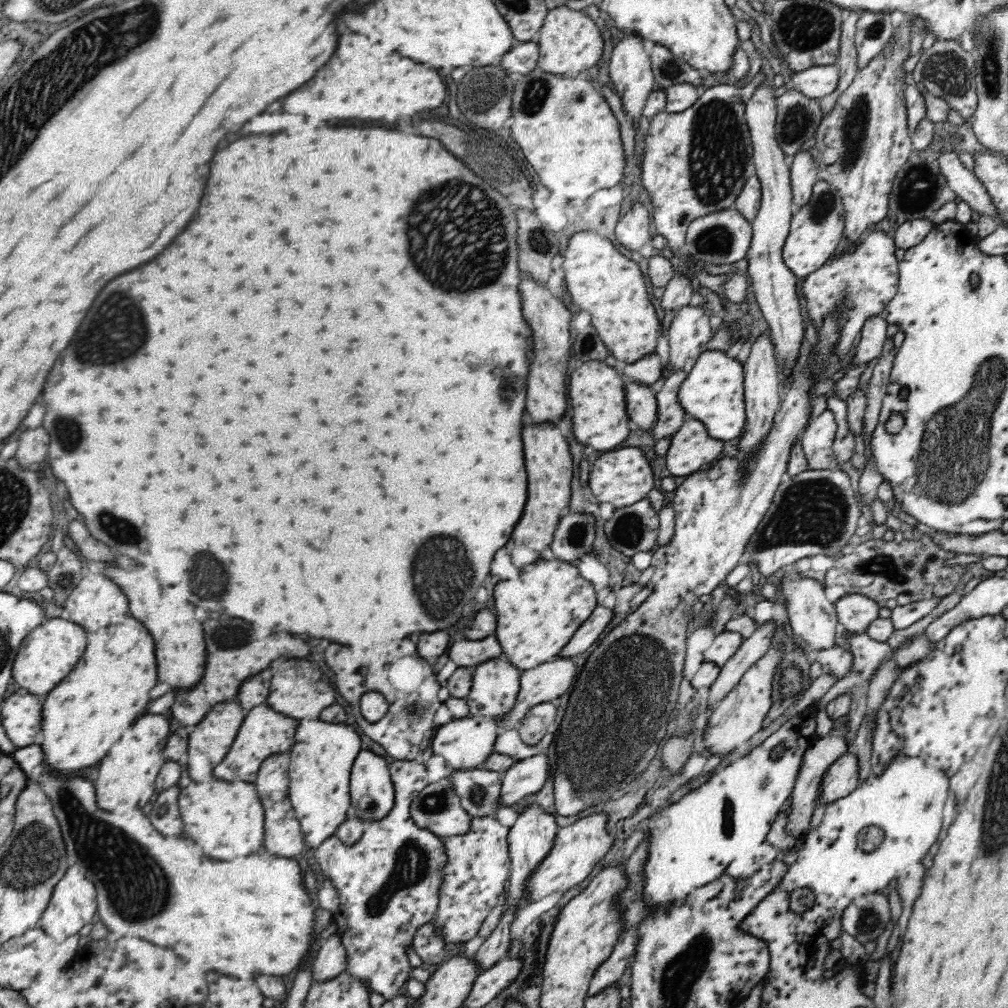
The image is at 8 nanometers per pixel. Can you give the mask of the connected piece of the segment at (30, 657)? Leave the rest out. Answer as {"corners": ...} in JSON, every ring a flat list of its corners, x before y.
{"corners":[[61,617,46,619,40,626,33,628,24,638,12,668,13,682,17,682,21,691,36,694,40,700,44,700,44,694,48,694,54,686,58,686,68,672,74,668,74,664,82,658,86,650,86,629]]}

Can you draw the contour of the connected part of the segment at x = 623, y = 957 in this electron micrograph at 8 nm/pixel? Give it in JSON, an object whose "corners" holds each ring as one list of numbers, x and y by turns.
{"corners":[[637,931,624,932,616,943,612,954,594,971,587,994,592,996,614,986,620,979,630,962,630,956,635,954]]}

